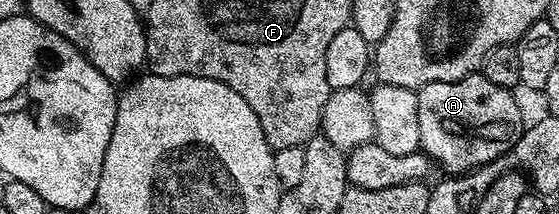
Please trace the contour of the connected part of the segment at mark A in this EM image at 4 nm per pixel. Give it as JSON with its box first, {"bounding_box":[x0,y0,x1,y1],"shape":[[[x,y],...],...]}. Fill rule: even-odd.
{"bounding_box":[416,75,523,175],"shape":[[[480,75],[451,83],[427,83],[416,90],[421,149],[449,175],[460,175],[491,163],[512,147],[523,132],[521,109],[514,94]]]}

